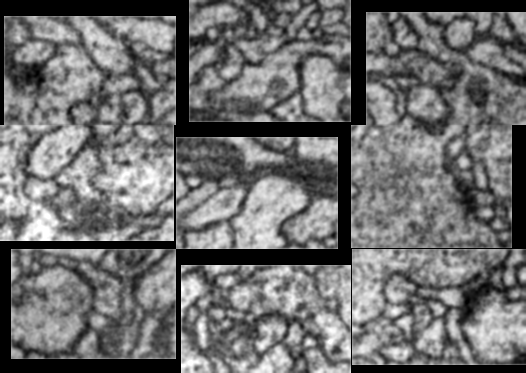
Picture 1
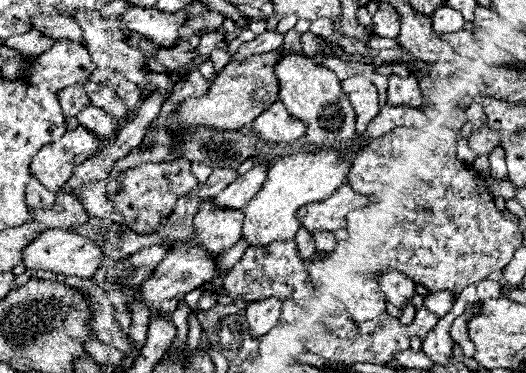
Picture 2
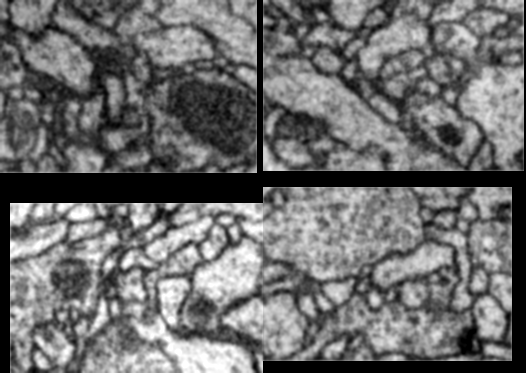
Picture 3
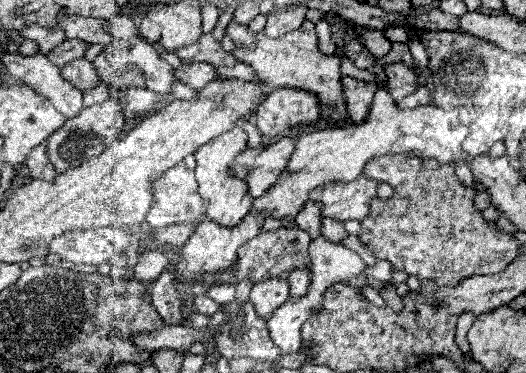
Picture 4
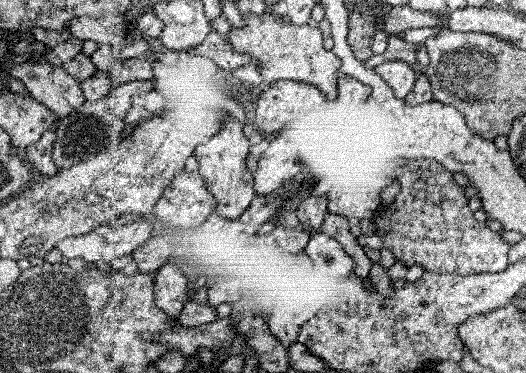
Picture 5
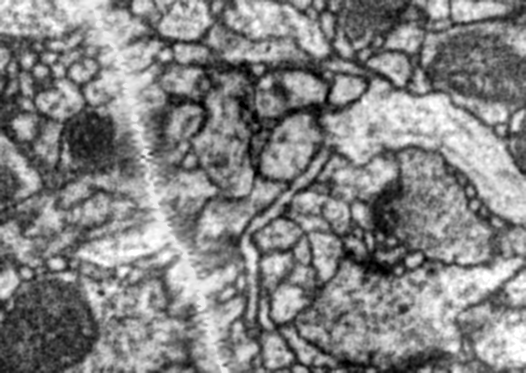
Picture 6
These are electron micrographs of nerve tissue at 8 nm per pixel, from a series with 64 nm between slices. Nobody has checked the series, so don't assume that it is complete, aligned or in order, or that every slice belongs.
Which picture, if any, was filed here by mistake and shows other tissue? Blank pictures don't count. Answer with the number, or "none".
none

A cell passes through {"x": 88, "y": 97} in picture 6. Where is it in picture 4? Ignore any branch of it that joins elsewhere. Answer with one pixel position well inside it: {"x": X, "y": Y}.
{"x": 99, "y": 94}

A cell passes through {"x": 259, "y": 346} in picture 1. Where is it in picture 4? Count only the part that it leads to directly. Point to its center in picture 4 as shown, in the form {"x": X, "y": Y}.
{"x": 267, "y": 295}

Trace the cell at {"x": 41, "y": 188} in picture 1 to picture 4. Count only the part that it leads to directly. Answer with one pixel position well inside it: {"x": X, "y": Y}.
{"x": 38, "y": 162}

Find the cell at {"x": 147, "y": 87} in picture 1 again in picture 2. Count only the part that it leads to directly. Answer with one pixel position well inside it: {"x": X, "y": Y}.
{"x": 163, "y": 82}

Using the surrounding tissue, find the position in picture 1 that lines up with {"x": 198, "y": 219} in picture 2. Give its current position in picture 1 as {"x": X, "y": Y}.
{"x": 188, "y": 225}

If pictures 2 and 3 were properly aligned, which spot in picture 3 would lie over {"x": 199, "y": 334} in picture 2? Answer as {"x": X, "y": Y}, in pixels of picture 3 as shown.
{"x": 54, "y": 128}

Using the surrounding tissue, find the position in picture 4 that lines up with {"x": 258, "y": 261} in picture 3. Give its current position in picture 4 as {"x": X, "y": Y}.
{"x": 276, "y": 59}

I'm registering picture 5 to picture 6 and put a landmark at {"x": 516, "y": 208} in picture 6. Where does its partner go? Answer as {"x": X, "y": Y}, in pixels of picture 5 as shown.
{"x": 519, "y": 216}

